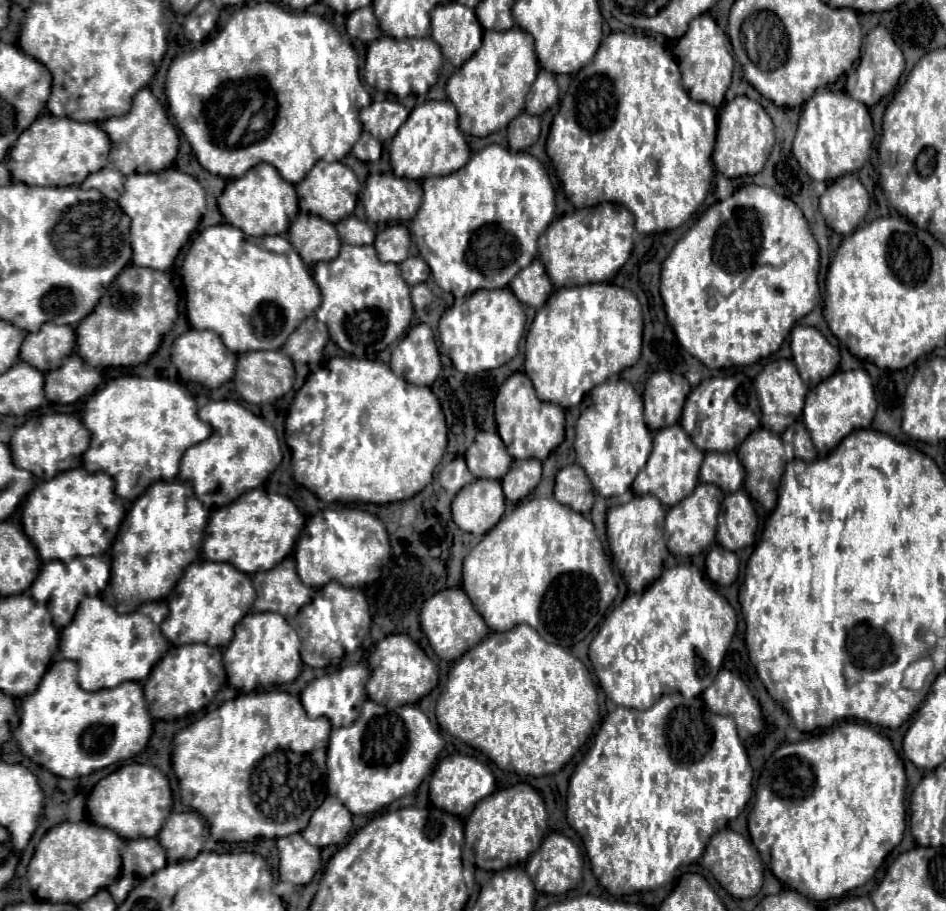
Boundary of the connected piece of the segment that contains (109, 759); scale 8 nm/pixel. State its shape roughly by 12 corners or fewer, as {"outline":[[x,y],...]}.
{"outline":[[49,666],[19,702],[25,756],[63,778],[129,760],[153,720],[139,682],[87,692]]}

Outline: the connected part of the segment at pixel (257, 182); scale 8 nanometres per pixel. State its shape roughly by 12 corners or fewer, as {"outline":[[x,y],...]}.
{"outline":[[269,164],[217,198],[247,236],[285,234],[297,194]]}

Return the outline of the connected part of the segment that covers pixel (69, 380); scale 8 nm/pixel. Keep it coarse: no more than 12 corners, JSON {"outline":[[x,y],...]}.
{"outline":[[77,354],[45,374],[45,396],[73,404],[93,394],[101,374]]}

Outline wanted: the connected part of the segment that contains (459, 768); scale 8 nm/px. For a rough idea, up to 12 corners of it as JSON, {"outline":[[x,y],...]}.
{"outline":[[475,758],[441,760],[429,782],[437,808],[467,818],[495,792]]}

